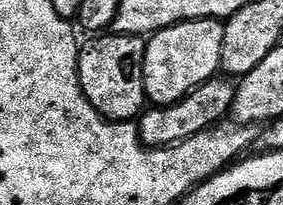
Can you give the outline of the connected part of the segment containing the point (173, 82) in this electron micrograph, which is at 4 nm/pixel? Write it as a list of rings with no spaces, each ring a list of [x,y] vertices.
[[[216,18],[183,21],[154,33],[147,41],[145,91],[152,106],[172,105],[185,99],[220,72],[225,26]]]

